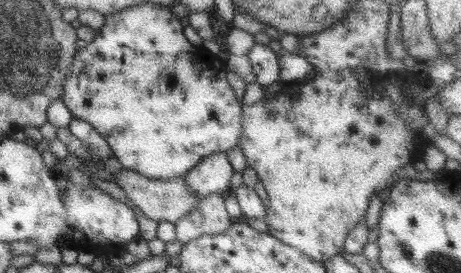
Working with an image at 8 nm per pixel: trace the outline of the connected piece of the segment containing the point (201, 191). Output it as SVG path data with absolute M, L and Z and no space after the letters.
M215 153L204 157L184 175L188 190L198 197L211 194L227 194L232 186L233 167L226 153Z

